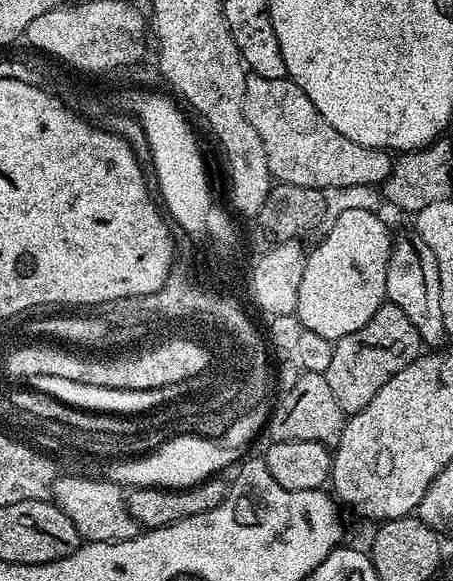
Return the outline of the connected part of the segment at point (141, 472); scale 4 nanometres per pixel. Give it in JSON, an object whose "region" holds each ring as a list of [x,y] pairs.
{"region":[[[256,407],[248,419],[240,419],[232,427],[232,435],[224,439],[224,443],[200,442],[200,440],[182,441],[174,443],[170,449],[157,452],[152,459],[140,460],[140,463],[113,464],[109,467],[103,478],[108,479],[111,483],[120,484],[121,488],[131,489],[134,487],[167,487],[169,489],[179,489],[182,487],[194,487],[203,484],[203,479],[208,479],[211,475],[219,473],[223,467],[239,464],[245,458],[244,450],[248,447],[248,442],[256,434],[263,432],[268,425],[268,414],[264,412],[264,407]]]}

